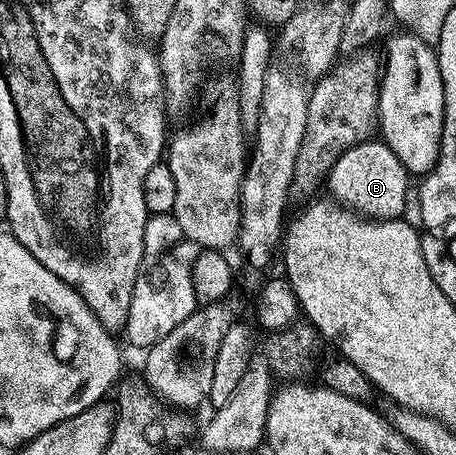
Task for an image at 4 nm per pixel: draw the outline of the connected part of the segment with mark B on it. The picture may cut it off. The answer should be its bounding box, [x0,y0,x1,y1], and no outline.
[328,139,408,221]

